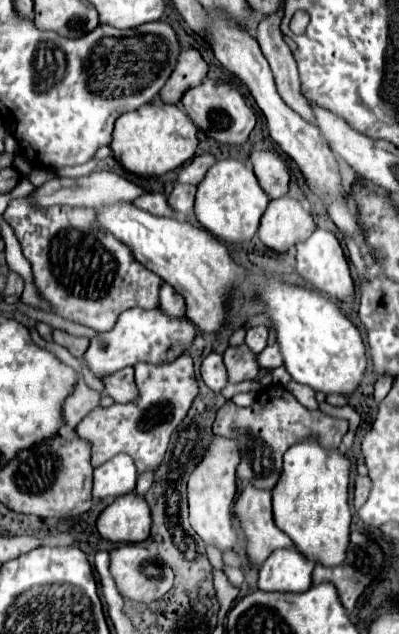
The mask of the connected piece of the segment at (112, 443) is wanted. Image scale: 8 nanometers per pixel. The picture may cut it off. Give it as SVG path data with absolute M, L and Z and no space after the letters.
M182 354L174 362L162 366L140 362L138 366L134 366L134 370L136 370L138 396L132 402L132 410L130 402L114 403L110 408L94 410L94 414L82 418L82 422L76 426L78 438L90 442L92 446L90 454L92 468L98 468L112 456L124 452L132 456L138 474L156 470L164 460L172 432L184 420L186 412L192 406L192 400L198 394L198 382L194 376L194 364L190 354Z

